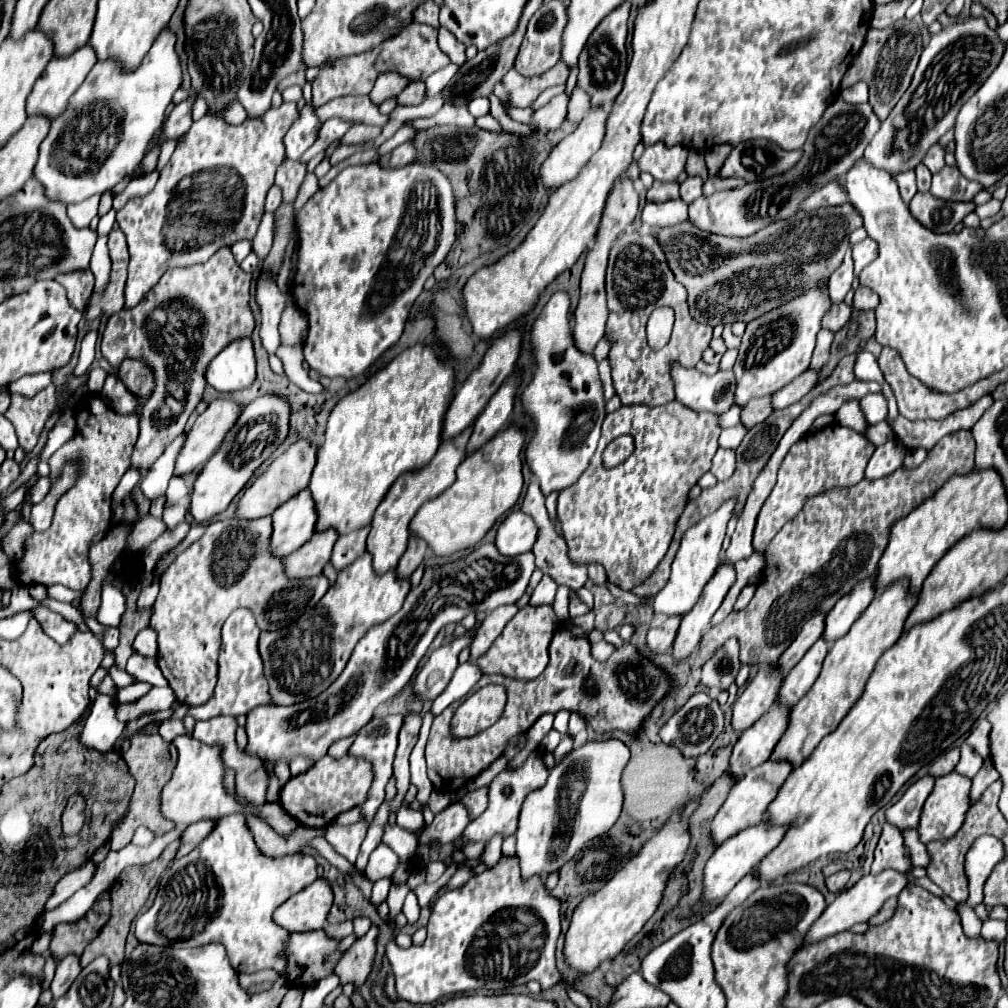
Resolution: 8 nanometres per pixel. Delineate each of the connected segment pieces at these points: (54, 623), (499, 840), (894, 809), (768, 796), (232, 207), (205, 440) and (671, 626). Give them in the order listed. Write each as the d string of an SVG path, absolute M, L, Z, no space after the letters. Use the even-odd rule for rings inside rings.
M45 607L43 609L33 609L33 613L35 613L37 621L41 623L43 631L49 637L53 637L57 643L61 643L61 645L65 645L69 641L69 637L77 631L77 625L75 623L63 619L63 615L53 613L53 611L45 609Z
M493 835L489 841L487 841L487 845L485 845L485 851L481 853L481 863L483 865L487 865L487 867L493 867L497 861L499 861L499 857L501 857L501 845L503 845L503 835Z
M925 775L921 779L917 779L905 793L903 797L891 805L885 815L887 821L897 825L901 831L903 829L915 829L919 825L919 815L921 815L921 807L925 803L925 799L929 797L931 789L935 785L935 777L933 775Z
M765 761L763 765L759 765L757 769L751 769L749 775L741 777L727 801L721 805L721 811L717 811L717 815L713 817L713 823L711 823L711 835L713 835L713 843L721 843L725 839L729 839L731 835L735 835L737 831L749 827L749 825L757 825L765 819L765 811L767 811L767 805L775 799L779 787L783 785L783 781L787 779L787 775L791 773L791 765L787 763L771 763L771 761Z
M283 103L277 109L269 109L263 117L247 119L241 125L229 125L209 115L193 121L191 129L177 141L177 149L161 171L155 189L141 199L131 199L117 211L117 223L127 235L131 255L125 307L137 305L169 267L203 263L219 247L255 237L267 189L285 159L285 131L297 121L297 115L297 103ZM195 173L197 201L191 201L191 191L179 193L177 187Z
M215 399L209 403L209 407L197 417L191 431L185 433L185 443L175 461L175 475L183 477L195 469L203 469L221 445L225 433L237 421L239 409L239 403L233 399Z
M669 617L663 625L651 627L647 633L647 649L651 653L667 653L675 641L681 617Z

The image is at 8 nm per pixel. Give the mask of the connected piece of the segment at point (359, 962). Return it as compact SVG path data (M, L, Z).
M371 925L371 929L363 937L359 937L337 963L335 975L341 977L343 985L353 983L355 987L361 987L367 981L377 953L377 935L379 929Z

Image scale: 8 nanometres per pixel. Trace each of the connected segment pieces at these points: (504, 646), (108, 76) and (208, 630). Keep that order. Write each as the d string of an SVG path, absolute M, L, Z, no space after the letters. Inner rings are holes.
M527 605L527 607L519 609L519 613L505 625L503 633L493 641L489 651L477 659L477 665L481 667L483 673L501 673L505 677L529 681L543 673L543 669L549 661L547 647L559 625L561 623L555 617L551 605L539 605L539 607Z
M167 29L159 33L151 51L135 71L123 71L115 61L97 61L89 71L83 85L69 99L63 115L51 121L51 131L39 147L39 159L35 165L35 179L45 187L49 201L61 201L65 205L79 203L95 193L113 189L123 177L135 171L141 163L149 141L163 125L165 107L171 103L173 93L181 85L181 65L175 53L175 35Z
M271 517L255 521L213 521L207 525L203 537L189 545L181 555L177 555L177 559L163 573L161 591L153 605L149 627L157 631L159 667L181 703L203 705L207 703L207 699L213 697L213 685L217 685L217 655L221 646L221 629L223 621L229 617L231 611L235 611L237 607L249 607L257 619L259 629L275 631L297 621L301 613L313 609L327 593L329 581L325 575L309 579L287 579L283 575L283 561L275 559L269 551L269 535Z

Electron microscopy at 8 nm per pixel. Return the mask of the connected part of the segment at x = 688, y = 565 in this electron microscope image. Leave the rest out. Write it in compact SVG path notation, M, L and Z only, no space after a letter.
M729 499L721 509L707 515L705 519L701 519L697 525L693 525L683 535L681 547L679 547L675 561L673 561L673 567L671 567L671 577L669 577L667 585L653 597L651 607L655 613L681 615L683 617L693 609L693 605L701 597L705 583L709 583L709 579L713 577L713 571L717 571L717 567L721 565L721 543L725 539L727 521L731 519L731 509L734 509L735 503L736 499Z

